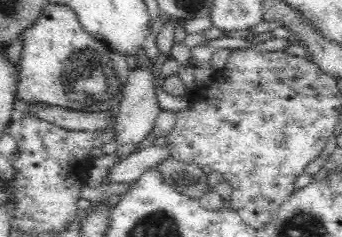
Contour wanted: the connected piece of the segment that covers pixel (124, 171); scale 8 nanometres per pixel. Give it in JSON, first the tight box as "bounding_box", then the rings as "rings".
{"bounding_box":[103,143,170,185],"rings":[[[153,143],[149,148],[143,148],[141,152],[128,155],[107,172],[103,181],[115,185],[133,183],[152,165],[162,163],[170,157],[169,144],[166,147],[161,150]]]}

